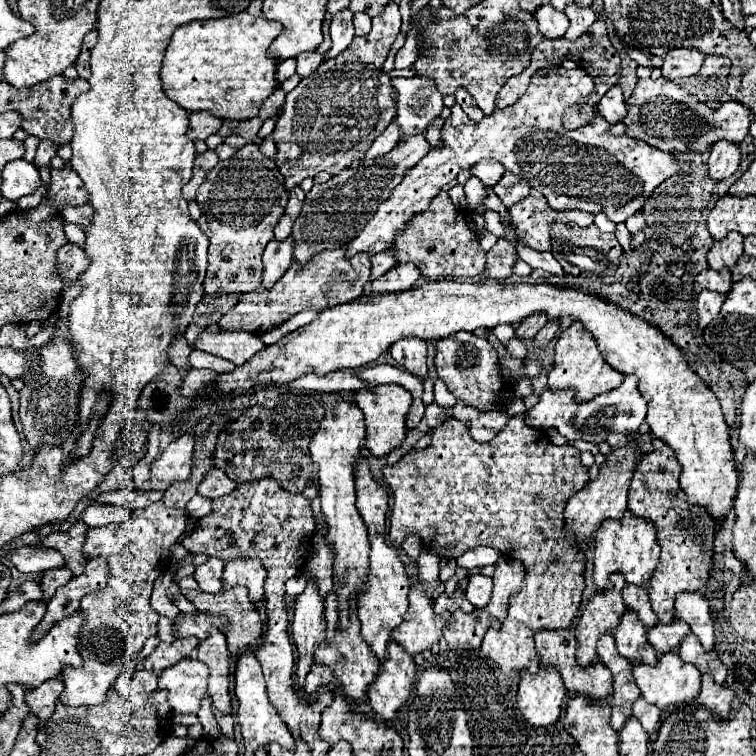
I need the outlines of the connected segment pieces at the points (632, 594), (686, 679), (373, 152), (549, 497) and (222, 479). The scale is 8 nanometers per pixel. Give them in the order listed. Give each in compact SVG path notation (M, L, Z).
M626 585L622 589L622 599L626 603L628 609L636 611L638 613L638 619L642 621L642 625L646 629L652 629L656 627L658 623L658 617L654 615L652 607L650 607L650 599L648 599L648 591L644 585Z
M678 653L660 655L658 665L654 665L654 667L650 667L650 665L634 665L634 679L636 679L636 685L642 691L642 697L648 703L656 705L658 709L662 709L666 713L672 713L678 707L682 707L686 703L692 703L700 695L700 683L702 683L700 671L694 665L684 663Z
M392 121L392 123L384 129L384 133L382 133L380 137L376 137L376 141L374 141L374 143L372 143L372 147L366 151L366 155L364 155L362 159L358 159L358 163L370 161L370 159L378 159L378 157L382 157L382 155L390 153L390 151L396 147L398 131L400 131L400 129L396 129L396 123Z
M516 415L508 425L488 443L474 441L468 427L448 417L442 425L428 431L430 445L420 451L406 453L396 465L384 465L384 481L394 497L390 515L390 541L400 547L408 535L418 535L422 543L438 559L458 559L462 553L486 545L498 550L503 557L522 559L526 567L526 579L518 595L512 595L506 623L498 629L490 629L478 649L480 657L488 657L504 681L518 679L522 673L538 671L538 657L534 649L534 635L538 631L568 629L578 613L584 591L584 557L576 549L564 545L564 505L584 487L588 481L588 469L580 463L580 451L572 445L556 447L548 441L548 435L540 429L532 429L524 423L522 415Z
M212 469L212 471L208 471L208 477L204 477L204 481L200 483L198 493L204 497L216 499L216 497L232 493L236 489L236 485L238 483L232 481L230 477L226 477L226 473L222 473L220 469Z

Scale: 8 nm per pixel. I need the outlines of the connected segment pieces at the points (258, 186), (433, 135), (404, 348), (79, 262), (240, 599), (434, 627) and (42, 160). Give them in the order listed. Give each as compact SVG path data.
M248 143L232 159L218 161L216 167L210 169L208 177L196 191L198 205L202 209L198 227L202 233L210 239L210 249L208 249L208 271L206 271L206 281L204 281L204 291L206 295L220 295L220 293L246 293L256 289L262 283L262 253L268 241L274 237L274 227L284 215L286 203L288 203L288 189L284 185L284 177L280 175L278 167L274 161L270 161L258 145Z
M438 117L438 119L432 121L432 125L428 127L426 139L428 139L430 145L440 145L440 129L442 129L442 125L444 125L444 121Z
M406 337L396 341L390 347L390 355L396 361L396 365L404 367L412 375L426 379L426 341L420 337Z
M66 243L60 251L58 251L58 273L64 279L76 279L78 275L84 273L84 269L88 267L88 257L84 253L82 247L78 247L76 243Z
M232 587L232 589L226 589L224 593L218 593L218 595L210 595L210 593L204 593L204 591L186 591L186 589L182 593L196 605L198 611L202 611L206 615L228 619L226 639L228 639L228 651L234 657L240 657L244 651L252 649L258 643L258 639L262 635L262 621L260 621L260 615L258 615L256 607L248 599L248 589Z
M416 585L410 587L410 607L400 627L392 631L392 641L402 645L410 655L424 653L438 643L446 619L432 611L432 601Z
M42 140L34 157L34 165L36 167L42 167L42 165L50 167L50 161L52 161L52 157L56 157L56 151L58 151L56 143L52 143L50 140Z

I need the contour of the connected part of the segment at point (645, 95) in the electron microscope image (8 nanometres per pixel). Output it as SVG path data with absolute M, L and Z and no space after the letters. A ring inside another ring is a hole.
M664 77L658 79L638 79L634 93L626 99L628 115L622 119L626 125L626 135L632 139L642 139L652 147L662 151L682 151L682 153L704 153L716 141L726 139L730 143L740 143L748 135L750 127L750 111L744 109L736 101L726 101L718 109L710 109L706 103L698 101L698 97L690 95L678 83L668 81ZM670 121L676 129L668 129Z

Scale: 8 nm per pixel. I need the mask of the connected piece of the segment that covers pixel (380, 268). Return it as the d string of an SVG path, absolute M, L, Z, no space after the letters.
M392 251L376 253L376 255L370 257L370 261L372 261L372 275L370 275L372 281L378 279L384 271L390 271L390 269L396 265L396 261L394 261L394 253L392 253Z

